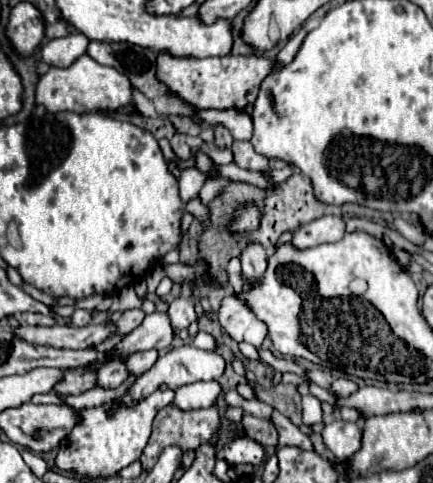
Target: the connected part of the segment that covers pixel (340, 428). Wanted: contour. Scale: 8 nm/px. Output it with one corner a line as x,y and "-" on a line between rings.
337,417
325,425
323,441
337,461
345,461
361,447
361,429
357,423
349,423

